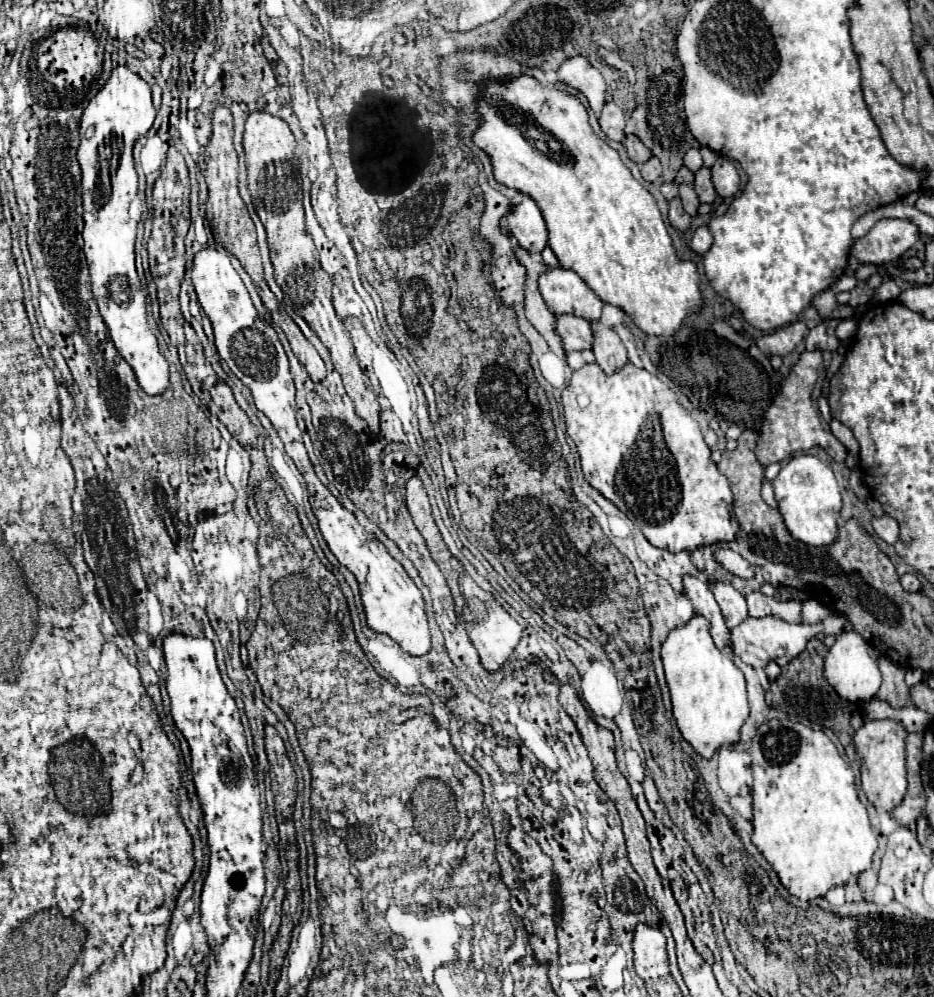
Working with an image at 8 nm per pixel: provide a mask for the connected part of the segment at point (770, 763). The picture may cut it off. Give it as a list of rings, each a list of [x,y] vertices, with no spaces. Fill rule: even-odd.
[[[769,720],[757,728],[751,744],[753,770],[753,844],[771,864],[785,890],[799,900],[815,900],[835,886],[845,886],[871,868],[877,838],[867,808],[857,798],[855,776],[835,744],[821,732],[801,722]]]

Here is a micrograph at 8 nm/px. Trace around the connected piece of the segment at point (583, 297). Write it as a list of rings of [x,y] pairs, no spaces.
[[[549,268],[539,276],[539,292],[553,314],[575,314],[585,320],[601,316],[603,302],[573,270]]]

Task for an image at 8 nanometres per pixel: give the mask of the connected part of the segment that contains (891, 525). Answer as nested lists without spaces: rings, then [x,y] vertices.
[[[883,514],[883,516],[879,516],[879,518],[873,518],[871,524],[873,524],[875,534],[877,534],[879,538],[883,538],[887,544],[895,544],[895,542],[897,542],[899,524],[897,524],[891,516]]]

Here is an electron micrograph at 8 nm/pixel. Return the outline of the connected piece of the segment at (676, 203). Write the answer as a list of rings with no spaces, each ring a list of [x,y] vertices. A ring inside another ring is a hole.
[[[673,198],[669,202],[669,222],[675,230],[687,230],[689,224],[691,224],[691,218],[689,214],[681,208],[681,200],[679,198]]]

